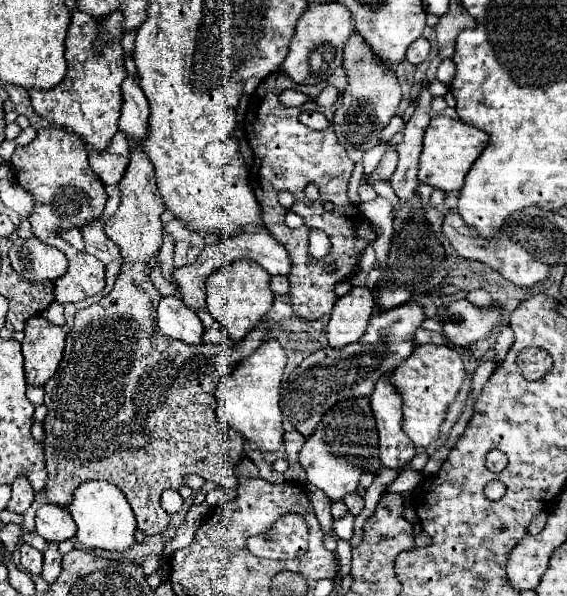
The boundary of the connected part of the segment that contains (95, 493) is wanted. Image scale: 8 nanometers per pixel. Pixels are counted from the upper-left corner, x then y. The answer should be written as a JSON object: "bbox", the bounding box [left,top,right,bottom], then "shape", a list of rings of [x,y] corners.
{"bbox":[69,481,135,553],"shape":[[[85,481],[75,491],[75,499],[69,505],[69,513],[77,525],[77,541],[87,549],[105,549],[123,553],[131,549],[135,541],[135,513],[127,497],[107,481]]]}

